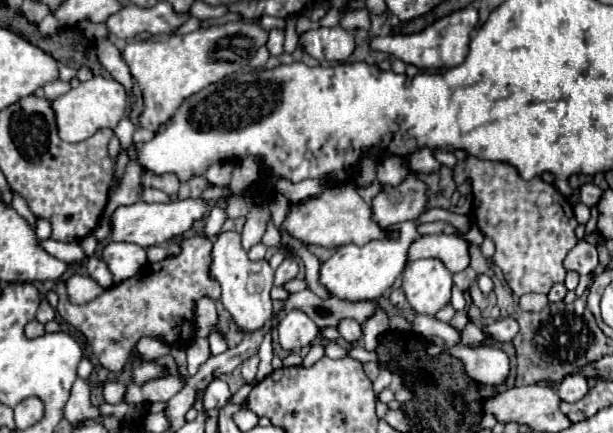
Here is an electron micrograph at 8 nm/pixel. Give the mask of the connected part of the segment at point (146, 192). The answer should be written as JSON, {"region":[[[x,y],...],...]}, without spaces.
{"region":[[[142,186],[140,200],[148,202],[148,204],[152,204],[152,202],[162,202],[162,204],[166,204],[166,202],[172,202],[172,198],[170,198],[168,194],[164,194],[164,192],[156,190],[156,188],[146,188],[146,186]]]}

